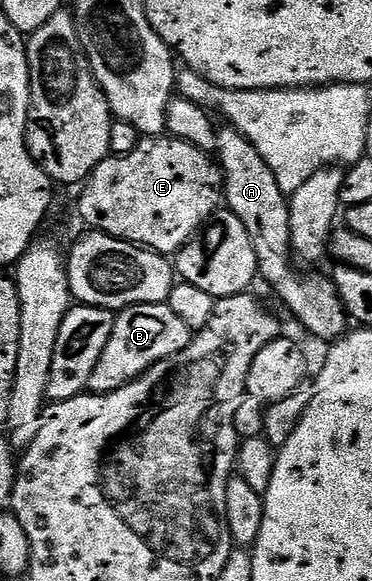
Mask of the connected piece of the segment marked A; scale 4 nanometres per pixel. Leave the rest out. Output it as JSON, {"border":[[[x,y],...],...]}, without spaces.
{"border":[[[227,124],[215,135],[215,150],[217,151],[217,165],[223,175],[223,193],[225,195],[226,209],[232,210],[245,224],[245,232],[249,232],[249,241],[253,244],[253,252],[257,252],[259,261],[260,279],[264,278],[269,285],[275,289],[277,297],[283,301],[283,306],[312,334],[315,338],[320,338],[324,344],[330,344],[343,337],[349,330],[349,319],[347,309],[337,292],[334,281],[323,274],[302,274],[298,270],[300,267],[293,261],[293,251],[291,248],[291,229],[289,228],[289,198],[284,194],[281,184],[277,184],[277,176],[265,160],[261,160],[261,152],[249,144],[249,140],[240,130]]]}

